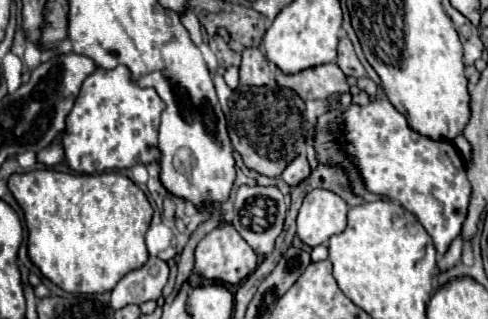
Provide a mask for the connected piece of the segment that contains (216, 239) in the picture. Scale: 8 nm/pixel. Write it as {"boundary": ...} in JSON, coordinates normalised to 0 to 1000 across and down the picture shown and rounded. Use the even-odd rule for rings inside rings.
{"boundary":[[[457,693],[432,730],[424,730],[400,774],[400,824],[395,856],[424,875],[428,887],[461,887],[461,893],[490,893],[506,875],[527,837],[527,806],[518,781],[490,743],[473,699]]]}

